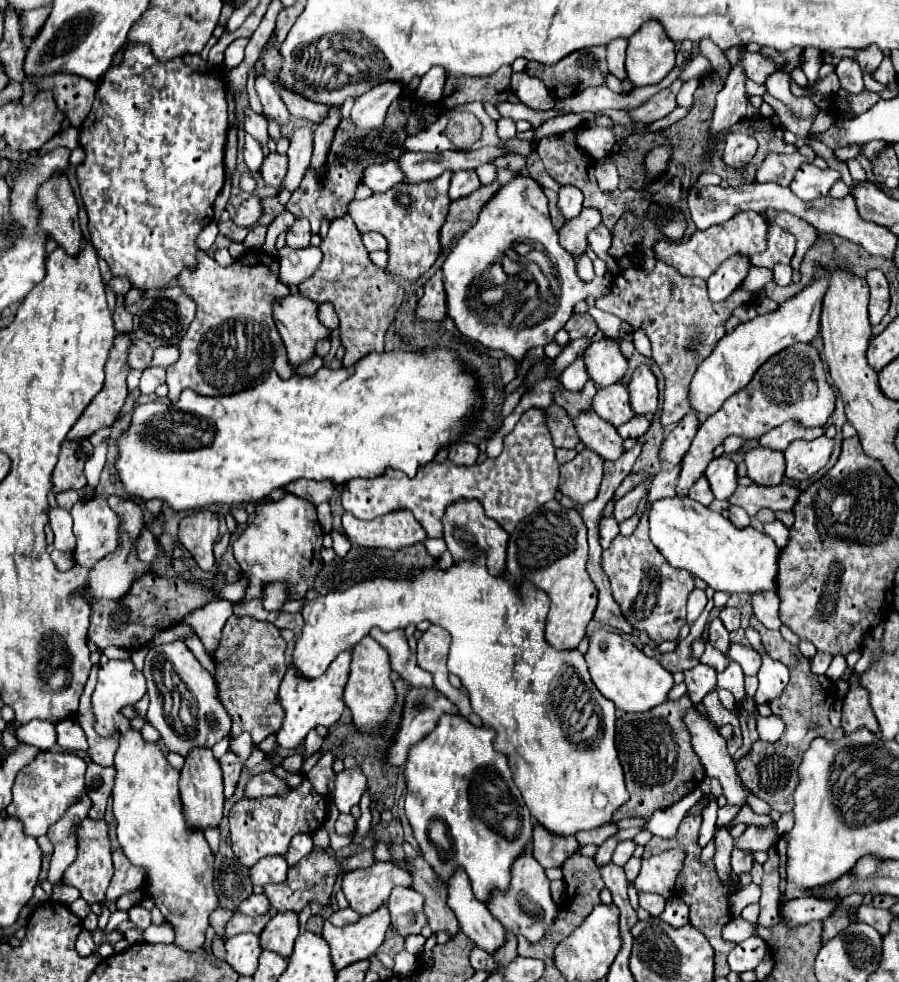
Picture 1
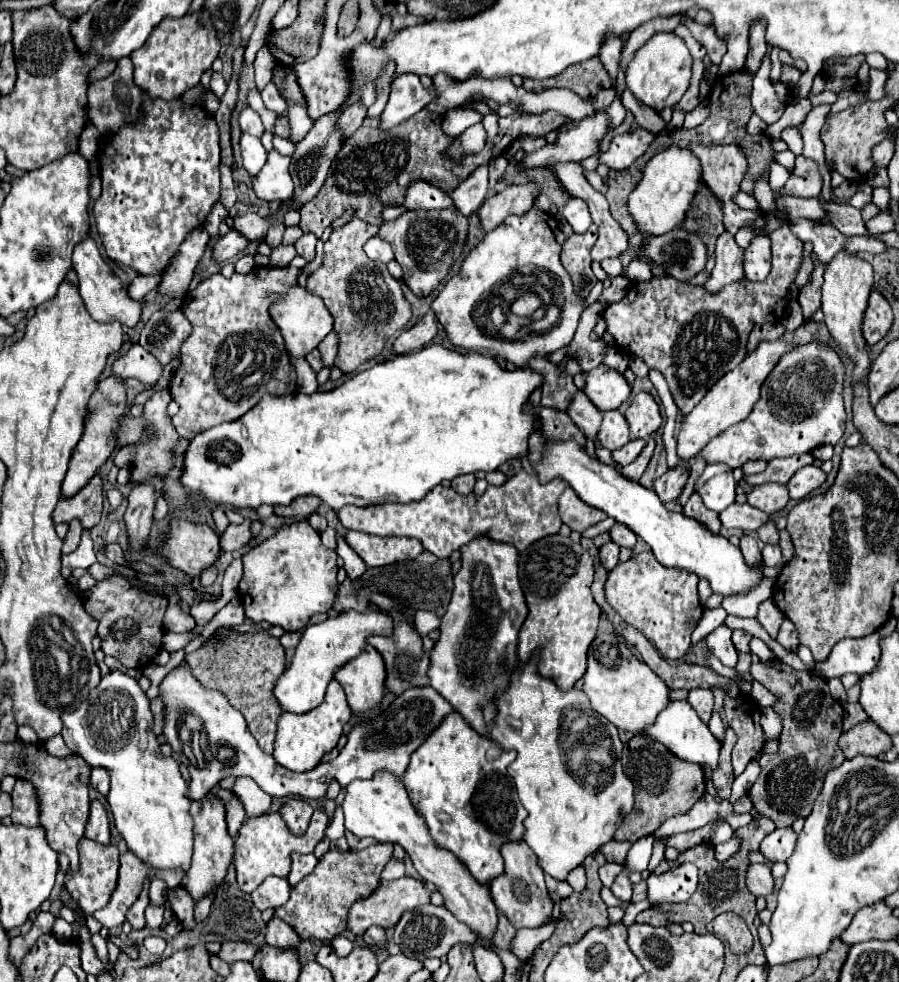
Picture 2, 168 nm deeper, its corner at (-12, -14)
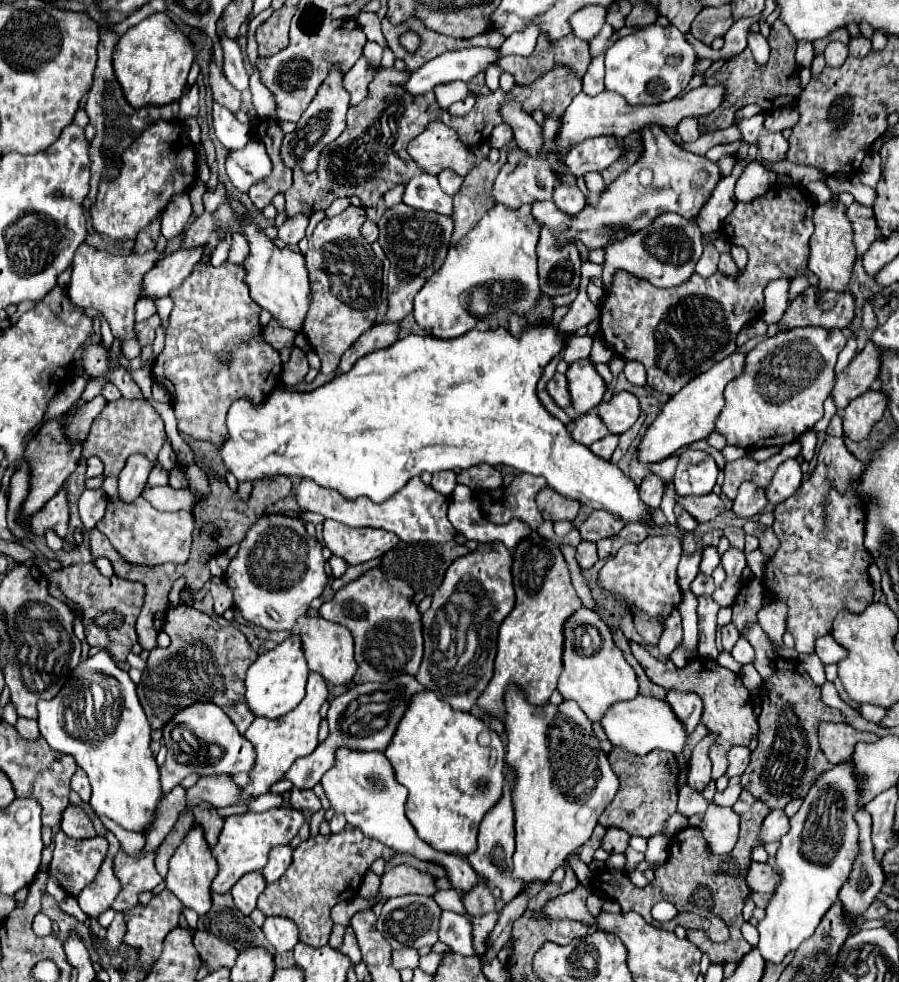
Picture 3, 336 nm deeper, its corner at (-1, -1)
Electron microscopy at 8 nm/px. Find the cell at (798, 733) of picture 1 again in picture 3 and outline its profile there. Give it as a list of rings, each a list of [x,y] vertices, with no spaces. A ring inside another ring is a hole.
[[[776,659],[770,667],[772,677],[766,681],[760,695],[762,713],[758,717],[758,747],[750,755],[750,765],[742,775],[742,787],[756,799],[768,803],[770,809],[784,809],[792,799],[804,797],[818,777],[832,767],[818,745],[820,721],[846,719],[838,709],[830,709],[822,703],[820,687],[796,661]]]

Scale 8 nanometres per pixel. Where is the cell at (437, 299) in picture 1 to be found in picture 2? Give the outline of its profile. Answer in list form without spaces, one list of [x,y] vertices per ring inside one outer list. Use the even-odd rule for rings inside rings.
[[[429,310],[421,322],[417,322],[413,328],[405,330],[405,332],[395,340],[395,346],[393,346],[395,352],[405,354],[405,352],[413,352],[413,350],[423,348],[425,344],[429,344],[429,342],[435,338],[437,326],[439,326],[439,320],[437,320],[435,312]]]

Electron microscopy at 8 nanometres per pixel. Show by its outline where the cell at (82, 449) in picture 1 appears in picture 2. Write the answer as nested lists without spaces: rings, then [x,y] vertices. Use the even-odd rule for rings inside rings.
[[[95,474],[75,496],[61,496],[53,516],[55,522],[71,522],[79,518],[83,528],[93,528],[101,520],[103,510],[103,478]]]

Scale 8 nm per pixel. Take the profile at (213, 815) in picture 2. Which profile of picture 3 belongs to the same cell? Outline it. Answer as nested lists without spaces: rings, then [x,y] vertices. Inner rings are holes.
[[[192,827],[190,833],[186,835],[184,843],[176,849],[176,853],[170,859],[170,871],[166,875],[166,889],[170,889],[184,907],[194,909],[198,915],[206,915],[212,905],[210,897],[210,883],[218,873],[218,865],[208,849],[208,843],[204,839],[204,833],[200,827]]]

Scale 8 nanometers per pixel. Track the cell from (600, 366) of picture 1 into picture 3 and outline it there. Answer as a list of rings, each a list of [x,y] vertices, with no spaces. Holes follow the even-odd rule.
[[[580,359],[572,363],[566,371],[568,379],[568,391],[572,397],[572,409],[576,411],[574,417],[584,415],[586,411],[594,409],[606,391],[604,379],[596,373],[590,359]]]

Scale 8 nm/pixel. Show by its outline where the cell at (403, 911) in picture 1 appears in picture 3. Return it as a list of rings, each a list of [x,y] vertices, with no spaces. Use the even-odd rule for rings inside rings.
[[[404,895],[388,899],[382,907],[382,913],[378,917],[378,931],[386,937],[392,949],[404,949],[414,947],[420,949],[424,945],[434,945],[438,941],[438,921],[440,921],[440,907],[432,897],[420,897],[420,895]]]

